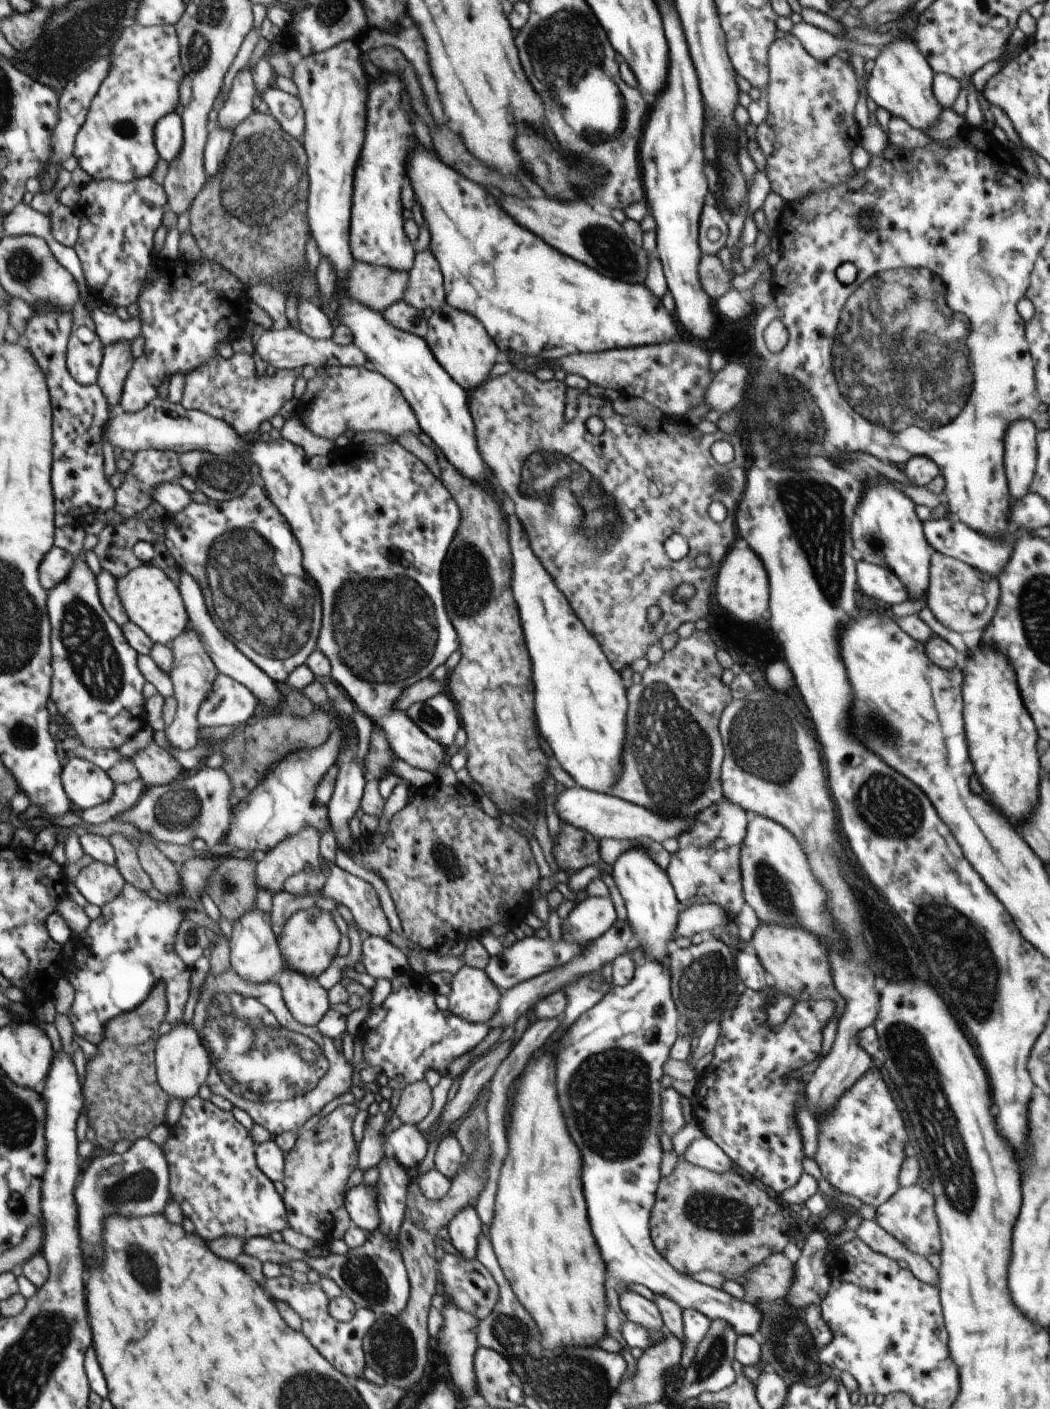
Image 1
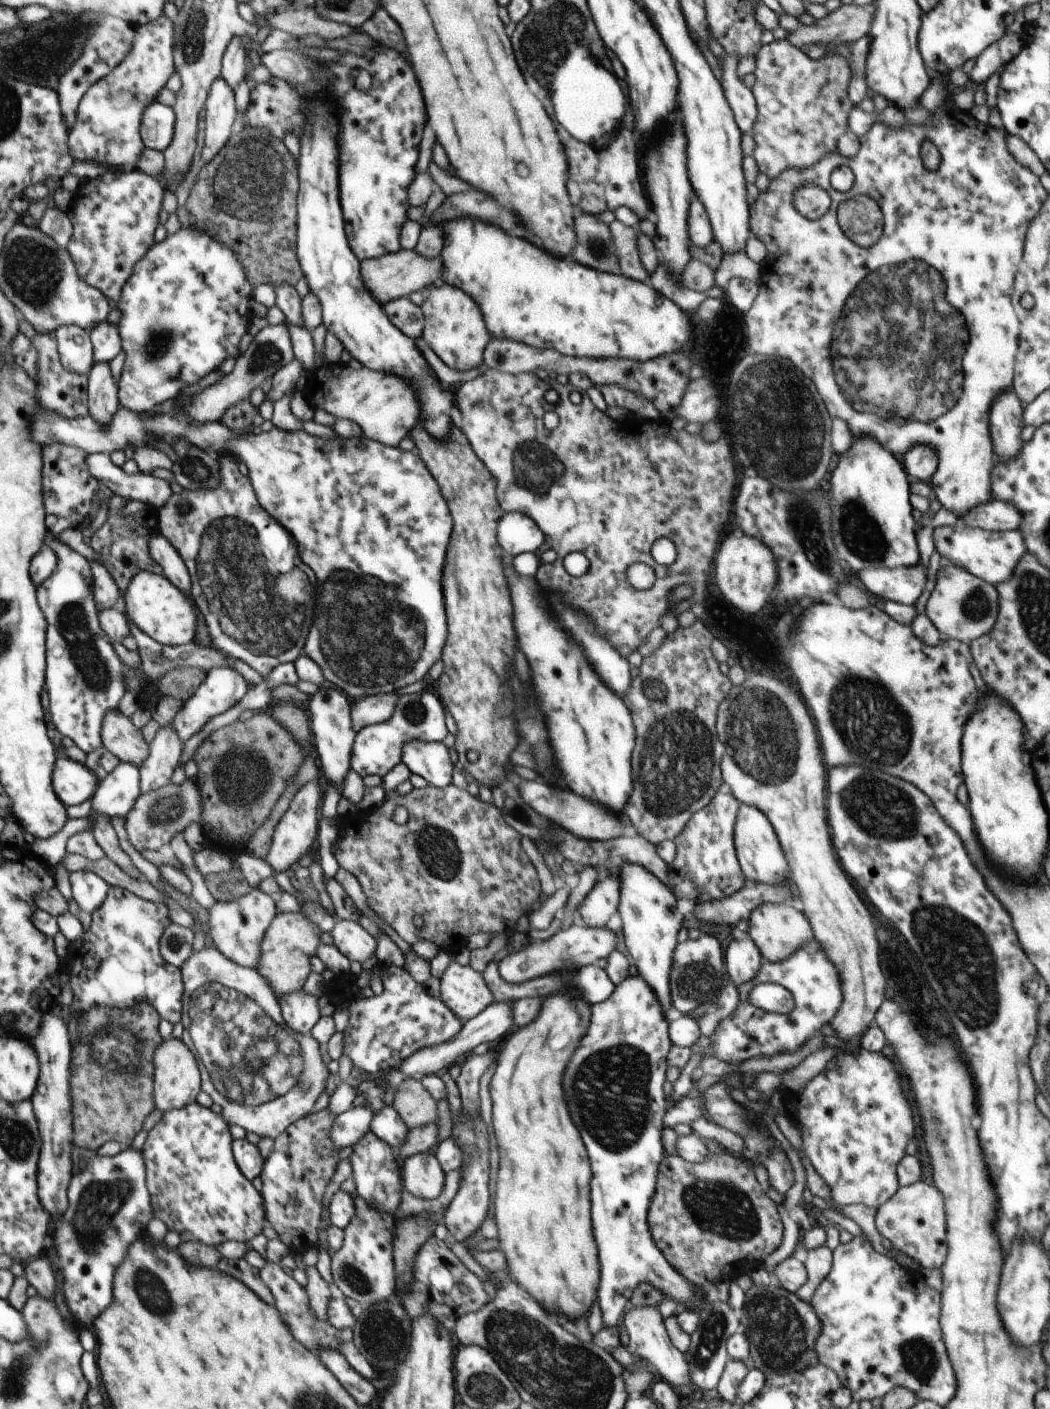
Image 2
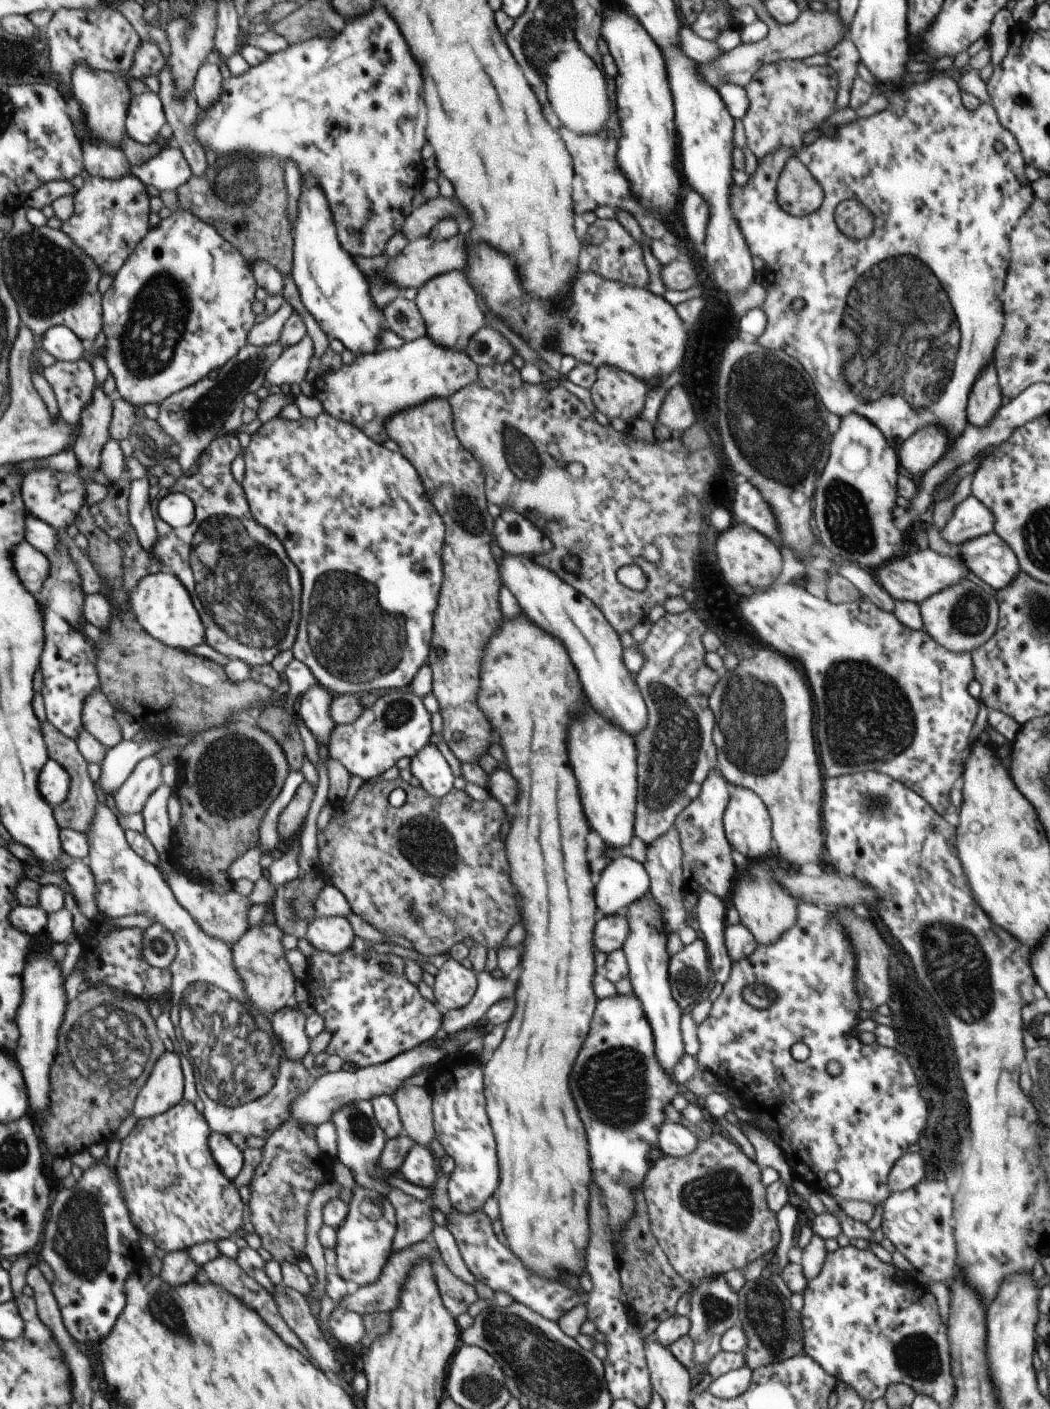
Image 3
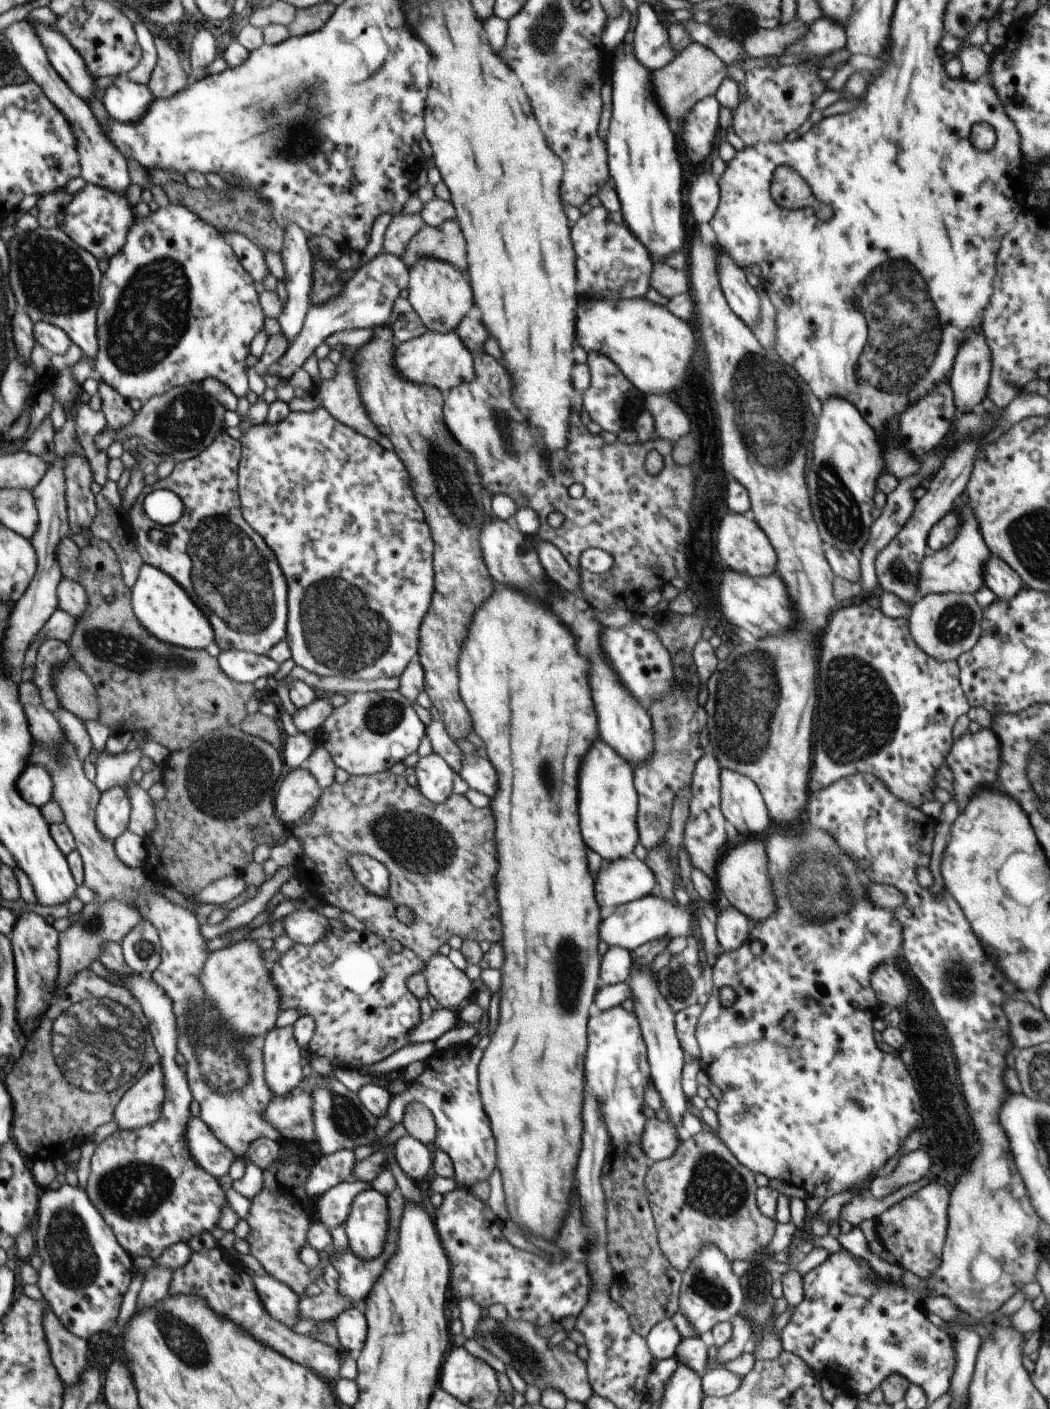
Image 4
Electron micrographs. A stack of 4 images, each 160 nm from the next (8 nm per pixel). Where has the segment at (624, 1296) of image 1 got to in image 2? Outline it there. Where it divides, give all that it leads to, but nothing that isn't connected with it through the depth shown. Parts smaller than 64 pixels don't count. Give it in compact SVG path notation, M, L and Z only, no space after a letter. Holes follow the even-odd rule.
M632 1308L630 1312L624 1314L624 1326L630 1339L630 1344L626 1350L630 1354L640 1356L655 1373L656 1379L666 1382L675 1391L678 1387L692 1384L689 1366L686 1363L685 1354L679 1352L668 1337L664 1320L657 1308Z

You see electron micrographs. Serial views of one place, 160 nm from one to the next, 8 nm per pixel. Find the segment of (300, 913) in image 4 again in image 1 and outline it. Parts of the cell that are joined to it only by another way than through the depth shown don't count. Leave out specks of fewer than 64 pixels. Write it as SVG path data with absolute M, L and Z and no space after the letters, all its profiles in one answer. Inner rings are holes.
M374 934L362 939L362 960L364 968L376 979L392 980L402 971L409 972L410 964L406 954L394 946L390 940L384 940Z

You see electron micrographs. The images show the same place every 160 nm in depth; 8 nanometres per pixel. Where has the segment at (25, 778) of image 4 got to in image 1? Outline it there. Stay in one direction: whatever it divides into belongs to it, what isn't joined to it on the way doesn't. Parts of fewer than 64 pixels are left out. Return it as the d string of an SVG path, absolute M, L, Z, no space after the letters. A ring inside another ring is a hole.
M70 756L64 766L63 784L72 804L84 811L108 802L114 794L115 783L96 764Z

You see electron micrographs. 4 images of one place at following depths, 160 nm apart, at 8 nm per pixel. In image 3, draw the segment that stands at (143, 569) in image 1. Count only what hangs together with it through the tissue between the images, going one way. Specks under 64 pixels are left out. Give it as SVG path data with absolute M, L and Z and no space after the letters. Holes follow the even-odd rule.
M168 570L144 576L128 594L130 607L139 624L162 644L180 650L190 650L205 642L205 629L196 608L192 604L183 582Z

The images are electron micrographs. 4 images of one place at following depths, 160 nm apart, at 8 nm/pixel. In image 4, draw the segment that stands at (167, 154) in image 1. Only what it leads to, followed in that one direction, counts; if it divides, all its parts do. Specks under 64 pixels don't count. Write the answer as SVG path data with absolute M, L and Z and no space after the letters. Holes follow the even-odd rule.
M118 76L104 92L102 104L113 120L138 122L152 104L152 94L147 85L130 82L126 76Z

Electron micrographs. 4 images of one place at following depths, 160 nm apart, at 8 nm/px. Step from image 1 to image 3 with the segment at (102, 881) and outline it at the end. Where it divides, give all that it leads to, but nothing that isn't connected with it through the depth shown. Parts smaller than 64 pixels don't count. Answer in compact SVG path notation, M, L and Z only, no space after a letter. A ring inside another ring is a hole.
M74 859L69 866L62 871L64 878L66 878L70 888L72 888L73 895L82 915L90 919L92 922L100 913L98 906L96 906L96 884L94 884L94 876L90 868L82 862L82 859Z

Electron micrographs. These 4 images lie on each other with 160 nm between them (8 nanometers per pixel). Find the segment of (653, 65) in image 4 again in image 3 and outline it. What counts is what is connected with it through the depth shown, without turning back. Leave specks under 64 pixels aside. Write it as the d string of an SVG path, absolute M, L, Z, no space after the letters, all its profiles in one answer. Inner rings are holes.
M690 26L680 28L680 32L678 32L678 48L682 50L684 56L688 56L688 59L698 62L698 64L710 64L723 54L716 42L696 36L690 30Z

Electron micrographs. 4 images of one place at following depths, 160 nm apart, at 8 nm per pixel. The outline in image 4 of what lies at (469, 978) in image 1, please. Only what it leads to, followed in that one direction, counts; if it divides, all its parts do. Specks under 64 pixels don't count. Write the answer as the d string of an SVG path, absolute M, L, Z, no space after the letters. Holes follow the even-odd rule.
M440 953L425 963L423 971L428 992L441 1008L459 1010L466 1002L474 999L477 984L470 981L465 972L459 970Z

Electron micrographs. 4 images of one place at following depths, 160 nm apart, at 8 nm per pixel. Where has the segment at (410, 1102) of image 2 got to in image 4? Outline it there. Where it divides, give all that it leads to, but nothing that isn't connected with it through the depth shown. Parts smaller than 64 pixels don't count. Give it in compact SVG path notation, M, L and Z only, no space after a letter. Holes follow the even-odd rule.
M420 1102L408 1104L402 1124L409 1136L422 1142L426 1147L433 1147L438 1128L432 1112L424 1104L420 1104Z

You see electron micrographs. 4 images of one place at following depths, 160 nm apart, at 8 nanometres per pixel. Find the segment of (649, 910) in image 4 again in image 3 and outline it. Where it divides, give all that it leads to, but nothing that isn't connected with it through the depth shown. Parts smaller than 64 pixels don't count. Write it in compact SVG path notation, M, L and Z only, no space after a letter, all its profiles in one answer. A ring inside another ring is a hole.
M624 912L603 916L594 928L594 946L598 952L611 954L614 950L623 949L624 942L630 934L630 924Z

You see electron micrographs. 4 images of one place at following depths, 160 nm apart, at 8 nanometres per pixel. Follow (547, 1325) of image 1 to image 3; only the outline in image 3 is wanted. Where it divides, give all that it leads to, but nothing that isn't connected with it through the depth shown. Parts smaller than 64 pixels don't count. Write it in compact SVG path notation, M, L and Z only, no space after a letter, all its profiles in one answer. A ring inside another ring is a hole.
M505 618L504 622L480 658L482 684L478 708L482 708L500 734L510 772L520 786L520 810L512 822L512 834L508 834L506 846L512 884L522 898L522 920L528 928L528 938L524 942L522 974L516 990L516 1012L502 1044L483 1065L484 1094L486 1113L496 1136L500 1170L495 1196L508 1246L532 1274L559 1280L562 1274L576 1277L584 1274L590 1240L588 1200L592 1176L588 1166L588 1142L568 1086L572 1064L588 1036L588 1026L599 1001L593 988L596 946L592 946L592 932L597 921L603 918L594 904L594 884L586 862L588 822L566 756L568 722L586 702L578 674L564 646L554 636L520 618Z

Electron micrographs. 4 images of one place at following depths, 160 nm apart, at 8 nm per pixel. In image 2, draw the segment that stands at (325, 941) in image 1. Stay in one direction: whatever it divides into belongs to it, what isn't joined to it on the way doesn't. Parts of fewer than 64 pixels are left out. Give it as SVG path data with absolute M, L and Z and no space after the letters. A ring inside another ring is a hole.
M302 912L279 913L272 918L260 942L260 962L256 964L258 974L268 980L276 998L300 991L311 972L310 958L316 955L316 948L326 935L318 925L309 922Z

